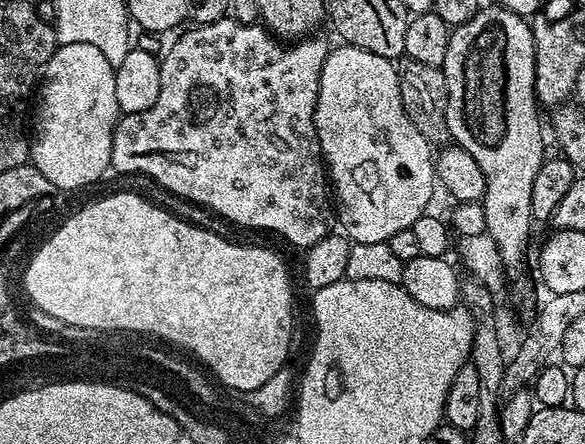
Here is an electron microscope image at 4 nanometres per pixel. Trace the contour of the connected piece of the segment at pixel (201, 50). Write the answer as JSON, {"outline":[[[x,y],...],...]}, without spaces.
{"outline":[[[232,18],[216,20],[210,24],[198,24],[190,29],[190,32],[182,31],[182,36],[170,46],[169,53],[160,57],[159,98],[155,98],[155,106],[151,106],[151,110],[143,110],[139,114],[125,114],[118,119],[111,146],[112,171],[138,172],[141,176],[150,176],[167,191],[174,192],[193,204],[202,204],[203,207],[226,216],[233,224],[242,224],[245,228],[270,228],[271,231],[278,232],[283,239],[298,244],[298,249],[310,248],[315,242],[319,242],[319,238],[330,235],[329,223],[332,220],[334,223],[335,220],[335,208],[331,203],[331,181],[327,175],[325,157],[321,155],[313,121],[317,109],[321,67],[331,51],[331,44],[325,40],[301,38],[292,46],[286,46],[260,23],[244,24],[243,21]]]}

